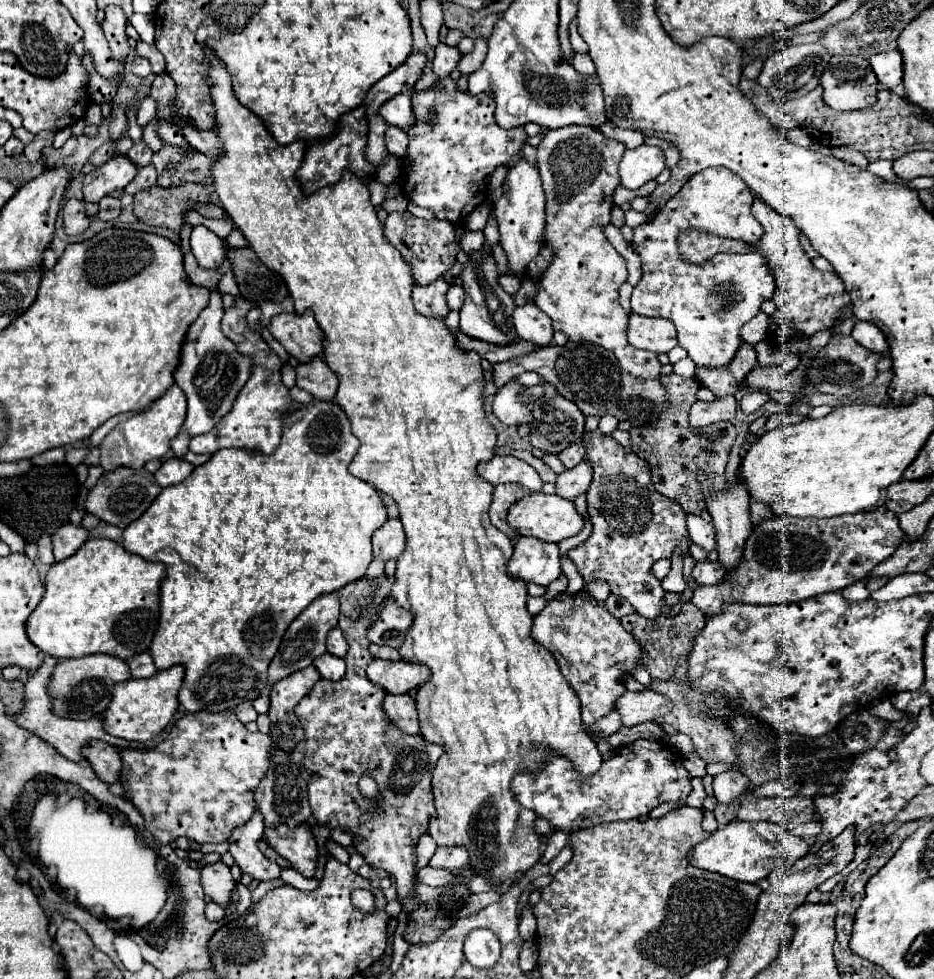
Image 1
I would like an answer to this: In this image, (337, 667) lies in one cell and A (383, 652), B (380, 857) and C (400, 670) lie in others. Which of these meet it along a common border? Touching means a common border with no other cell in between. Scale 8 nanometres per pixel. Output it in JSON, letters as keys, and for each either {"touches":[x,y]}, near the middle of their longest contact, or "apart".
{"A":"apart","B":{"touches":[338,679]},"C":"apart"}

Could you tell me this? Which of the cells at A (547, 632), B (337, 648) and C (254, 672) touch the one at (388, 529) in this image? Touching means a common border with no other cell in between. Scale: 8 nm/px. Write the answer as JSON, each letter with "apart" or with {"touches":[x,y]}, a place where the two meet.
{"A":"apart","B":"apart","C":{"touches":[371,537]}}

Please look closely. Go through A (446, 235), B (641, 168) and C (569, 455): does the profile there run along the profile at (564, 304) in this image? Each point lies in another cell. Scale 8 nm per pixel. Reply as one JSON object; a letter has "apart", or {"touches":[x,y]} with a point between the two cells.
{"A":"apart","B":{"touches":[618,167]},"C":"apart"}

